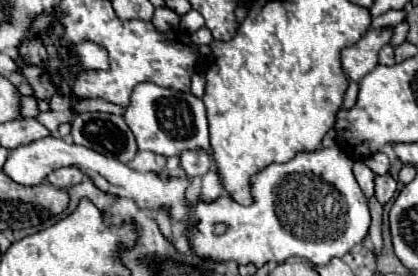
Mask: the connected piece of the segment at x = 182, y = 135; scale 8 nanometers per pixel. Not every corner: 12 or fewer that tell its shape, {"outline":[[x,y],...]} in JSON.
{"outline":[[137,84],[123,118],[139,150],[213,156],[205,104]]}

